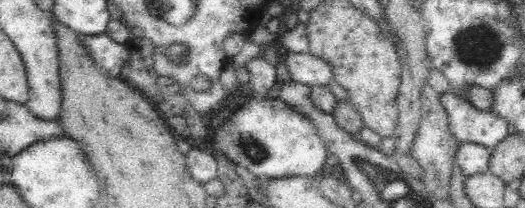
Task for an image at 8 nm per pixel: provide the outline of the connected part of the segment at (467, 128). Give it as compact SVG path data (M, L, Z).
M448 91L438 97L448 114L450 133L456 140L489 148L497 146L508 135L508 122L491 110L479 110L466 98Z

